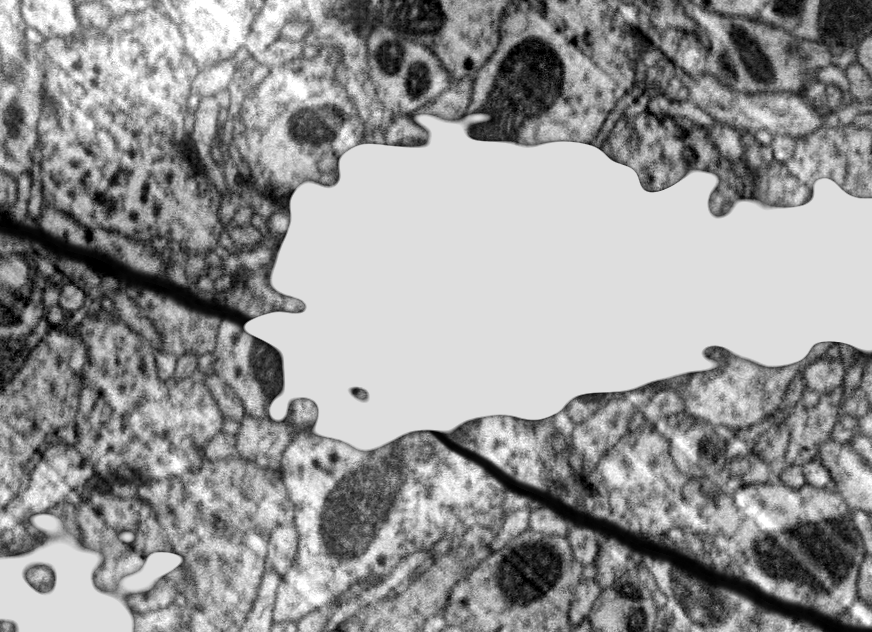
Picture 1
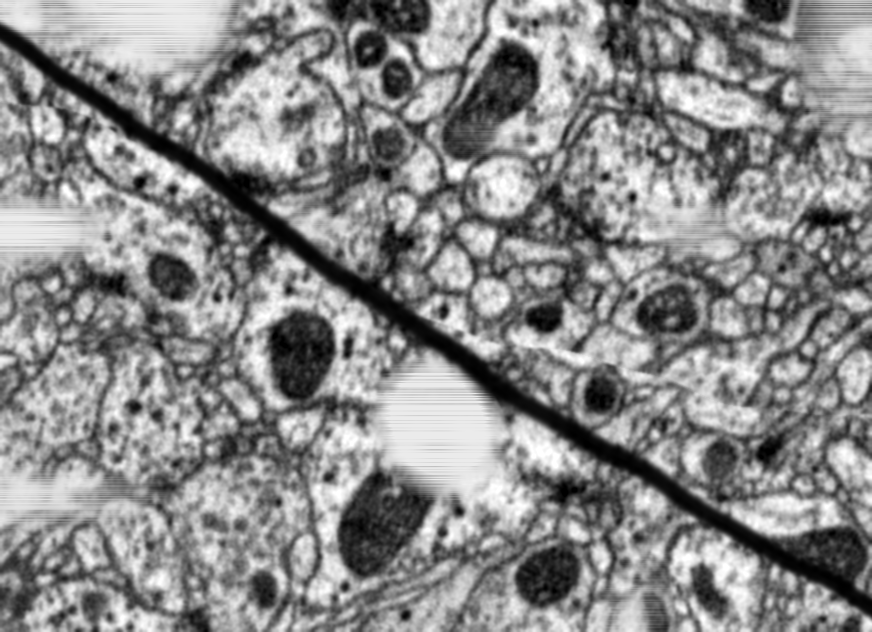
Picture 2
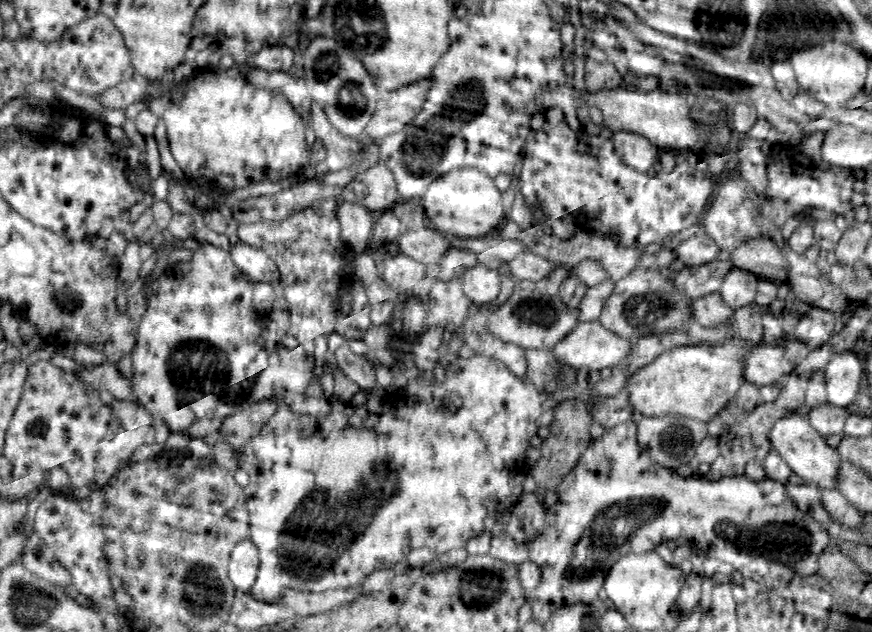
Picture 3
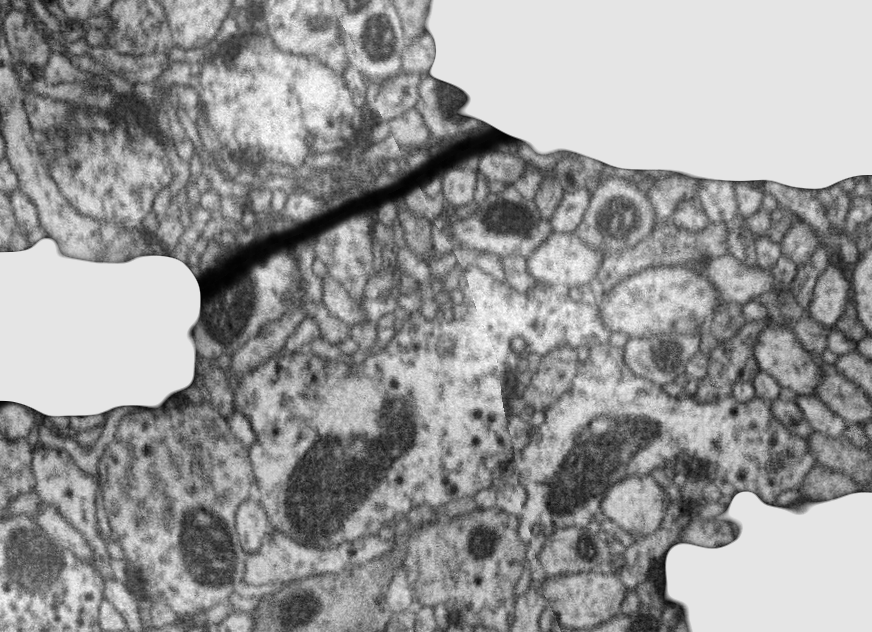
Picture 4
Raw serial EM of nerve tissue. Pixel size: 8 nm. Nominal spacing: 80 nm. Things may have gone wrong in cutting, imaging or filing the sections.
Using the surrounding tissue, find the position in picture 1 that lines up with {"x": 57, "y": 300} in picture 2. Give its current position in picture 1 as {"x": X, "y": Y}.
{"x": 41, "y": 284}

